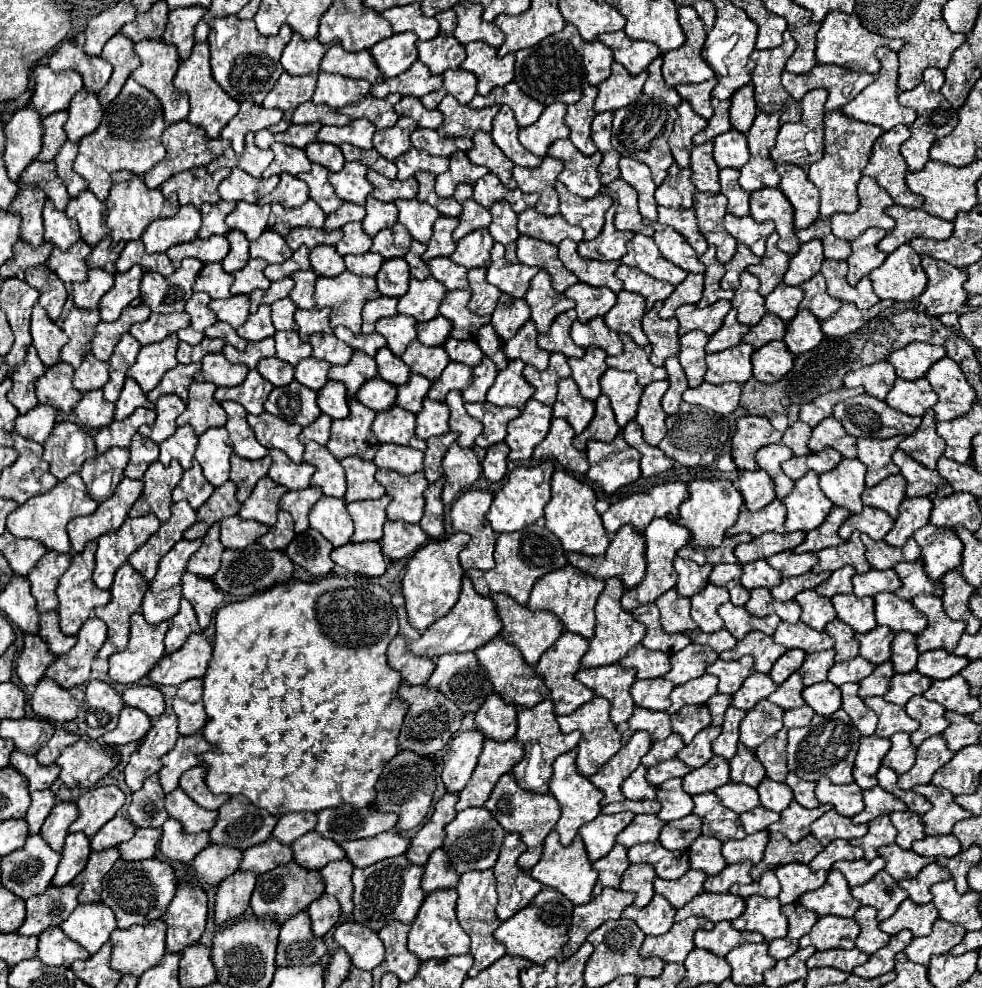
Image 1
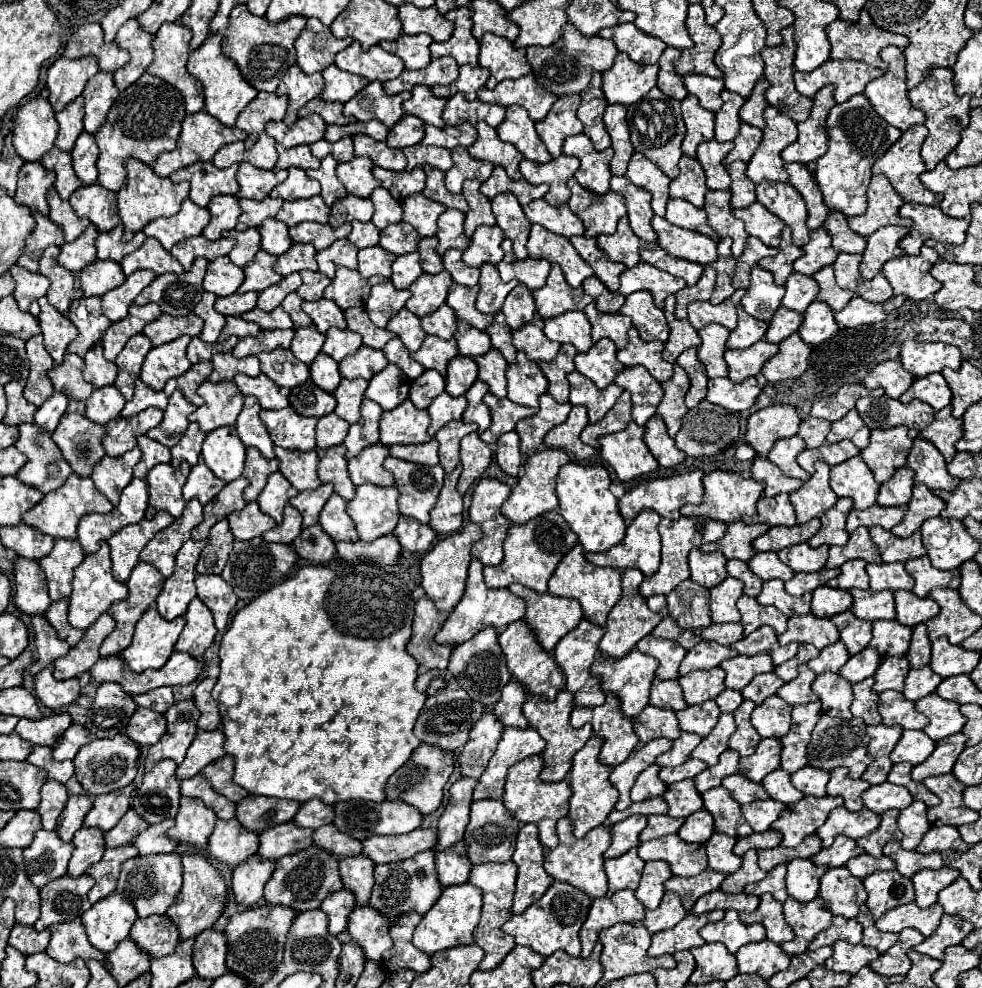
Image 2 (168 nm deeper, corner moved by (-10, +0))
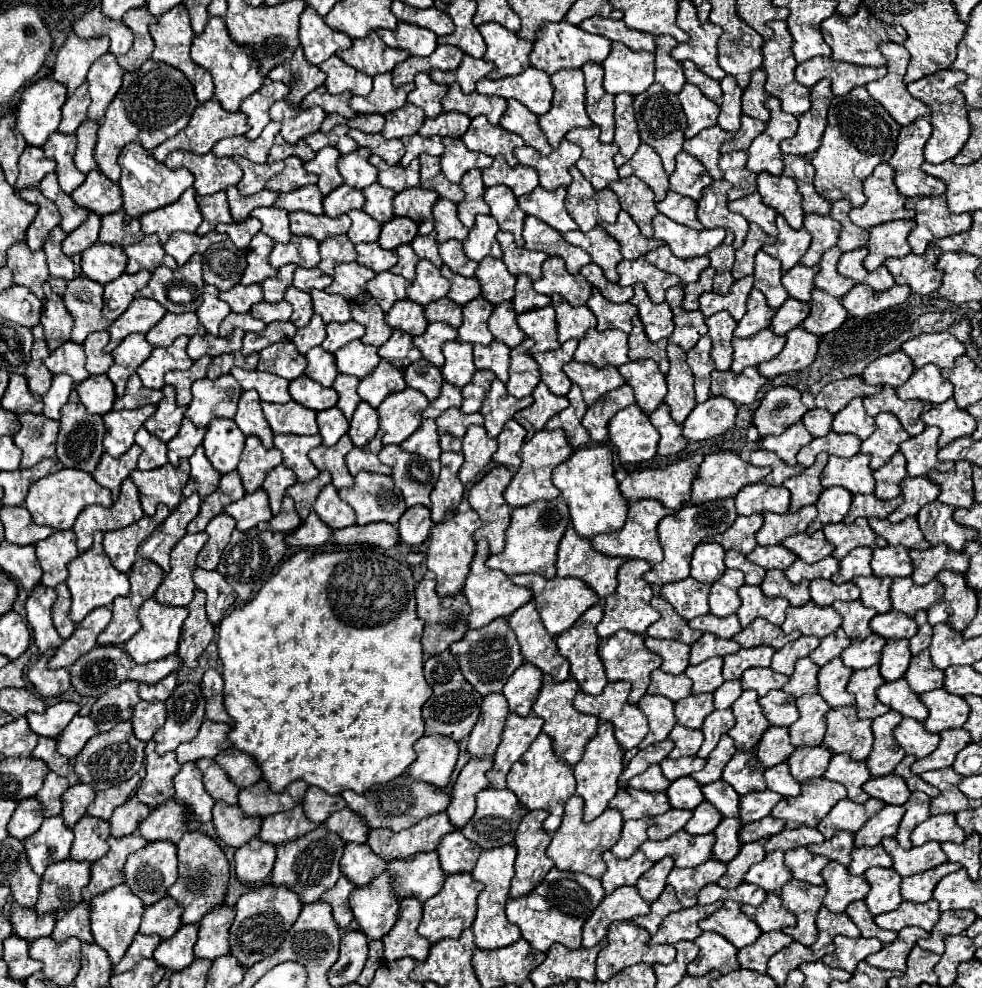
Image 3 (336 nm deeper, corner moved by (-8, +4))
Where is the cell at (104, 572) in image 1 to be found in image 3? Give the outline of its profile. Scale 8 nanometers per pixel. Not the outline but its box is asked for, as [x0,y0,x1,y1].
[104,506,170,572]

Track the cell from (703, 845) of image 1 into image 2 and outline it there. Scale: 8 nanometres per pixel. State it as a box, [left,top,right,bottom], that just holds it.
[704,832,742,874]

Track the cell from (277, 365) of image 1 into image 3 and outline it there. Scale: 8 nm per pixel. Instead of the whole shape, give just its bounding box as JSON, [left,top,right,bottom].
[258,342,306,380]

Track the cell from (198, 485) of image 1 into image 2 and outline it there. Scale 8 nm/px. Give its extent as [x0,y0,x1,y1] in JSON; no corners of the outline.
[184,460,226,504]

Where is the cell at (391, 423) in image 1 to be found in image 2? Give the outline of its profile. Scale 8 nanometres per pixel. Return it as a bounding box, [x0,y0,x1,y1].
[380,400,430,446]

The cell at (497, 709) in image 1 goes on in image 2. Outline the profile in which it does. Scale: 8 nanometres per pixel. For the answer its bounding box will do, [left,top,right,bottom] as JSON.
[494,682,528,728]

